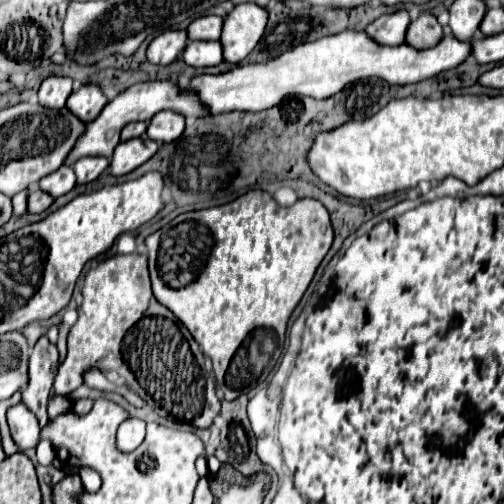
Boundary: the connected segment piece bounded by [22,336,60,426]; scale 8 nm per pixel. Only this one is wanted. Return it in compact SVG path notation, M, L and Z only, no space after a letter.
M42 336L36 342L34 352L30 356L30 378L28 378L26 390L22 392L22 402L30 412L36 414L36 418L40 420L40 426L46 426L48 422L46 404L48 404L48 396L50 396L58 366L60 366L60 358L58 358L56 346L50 344L46 336Z

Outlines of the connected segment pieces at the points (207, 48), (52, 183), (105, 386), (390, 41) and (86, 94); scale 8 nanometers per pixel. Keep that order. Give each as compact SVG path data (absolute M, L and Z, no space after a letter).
M188 42L182 54L182 60L196 68L218 66L220 62L224 62L222 44L220 42Z
M60 166L58 170L54 170L52 174L44 176L38 186L42 192L48 192L52 198L58 198L58 196L64 196L66 192L70 192L76 184L76 176L74 176L74 170L68 168L68 166Z
M92 368L84 374L84 382L90 386L90 388L98 388L98 390L104 390L104 392L120 392L120 388L116 384L112 384L100 370Z
M398 10L392 14L384 14L378 20L374 20L368 28L366 34L372 36L378 44L386 44L386 46L400 46L404 44L404 36L408 32L408 24L410 24L410 14L408 10Z
M86 84L78 92L70 94L66 106L76 118L80 118L84 124L88 124L100 114L100 110L106 106L106 102L108 102L106 96L102 94L102 90L96 84Z

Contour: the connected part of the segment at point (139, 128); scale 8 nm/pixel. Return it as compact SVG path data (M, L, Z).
M130 122L122 130L122 140L126 142L126 140L132 140L132 138L138 138L146 132L146 128L148 128L148 122Z

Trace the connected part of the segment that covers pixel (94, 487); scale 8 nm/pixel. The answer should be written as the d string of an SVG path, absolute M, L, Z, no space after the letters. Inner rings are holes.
M80 468L80 478L84 480L84 488L88 492L98 492L102 486L102 480L98 476L98 472L94 472L92 468Z

